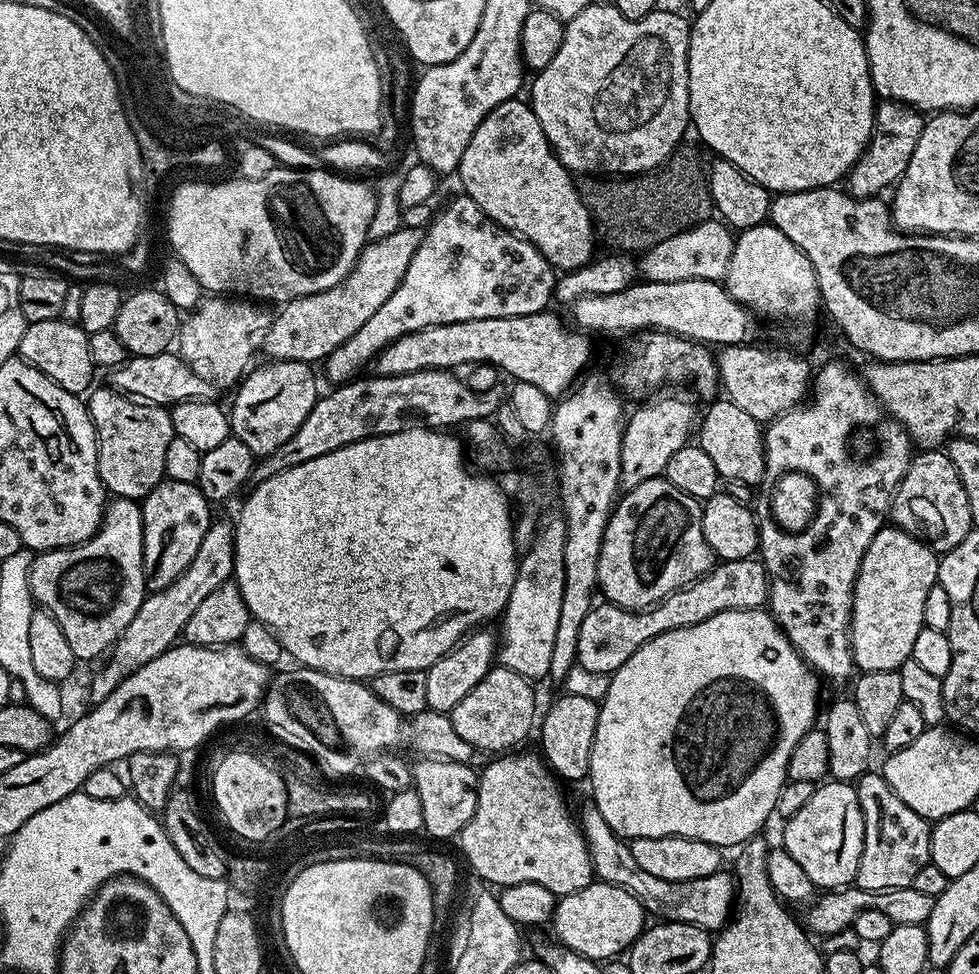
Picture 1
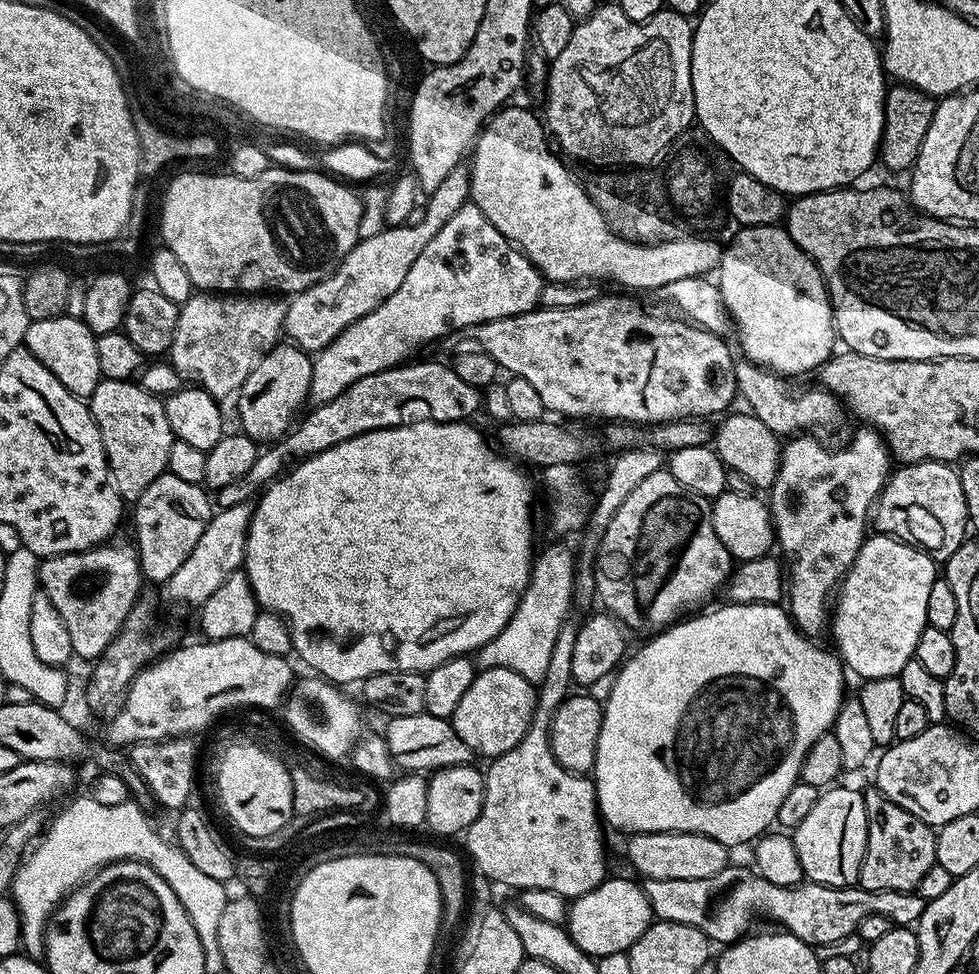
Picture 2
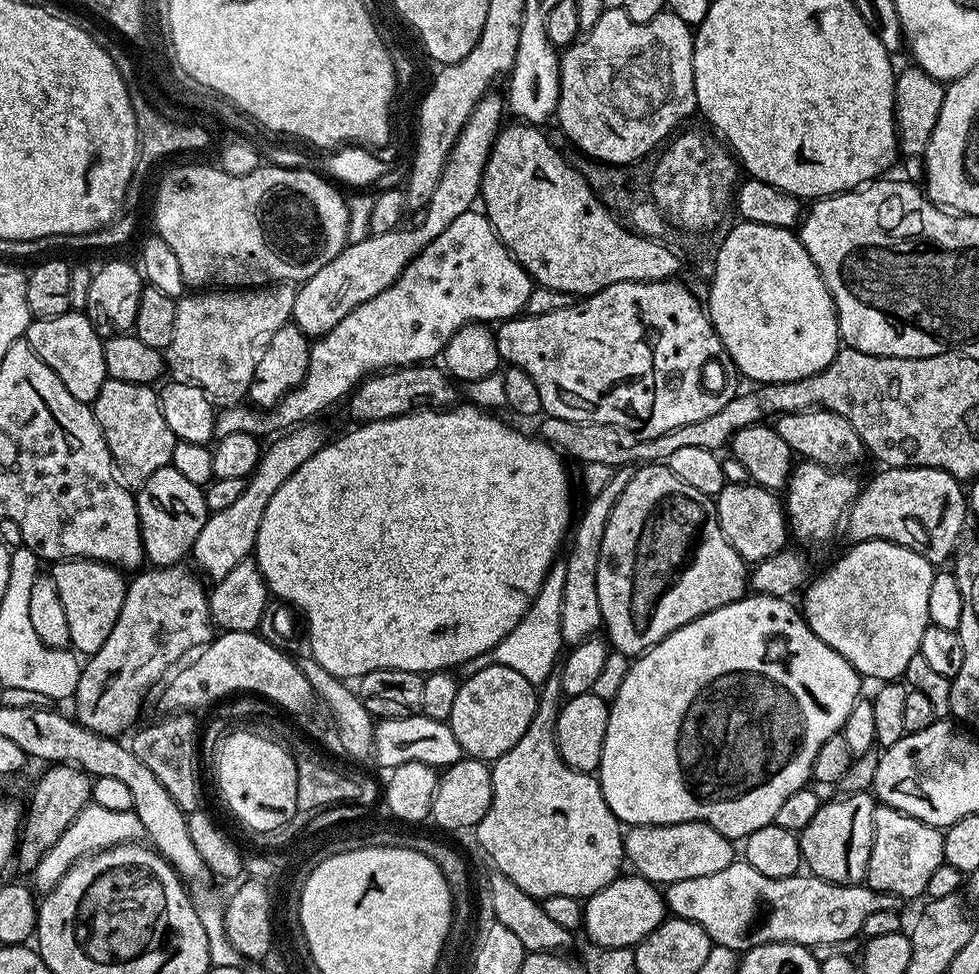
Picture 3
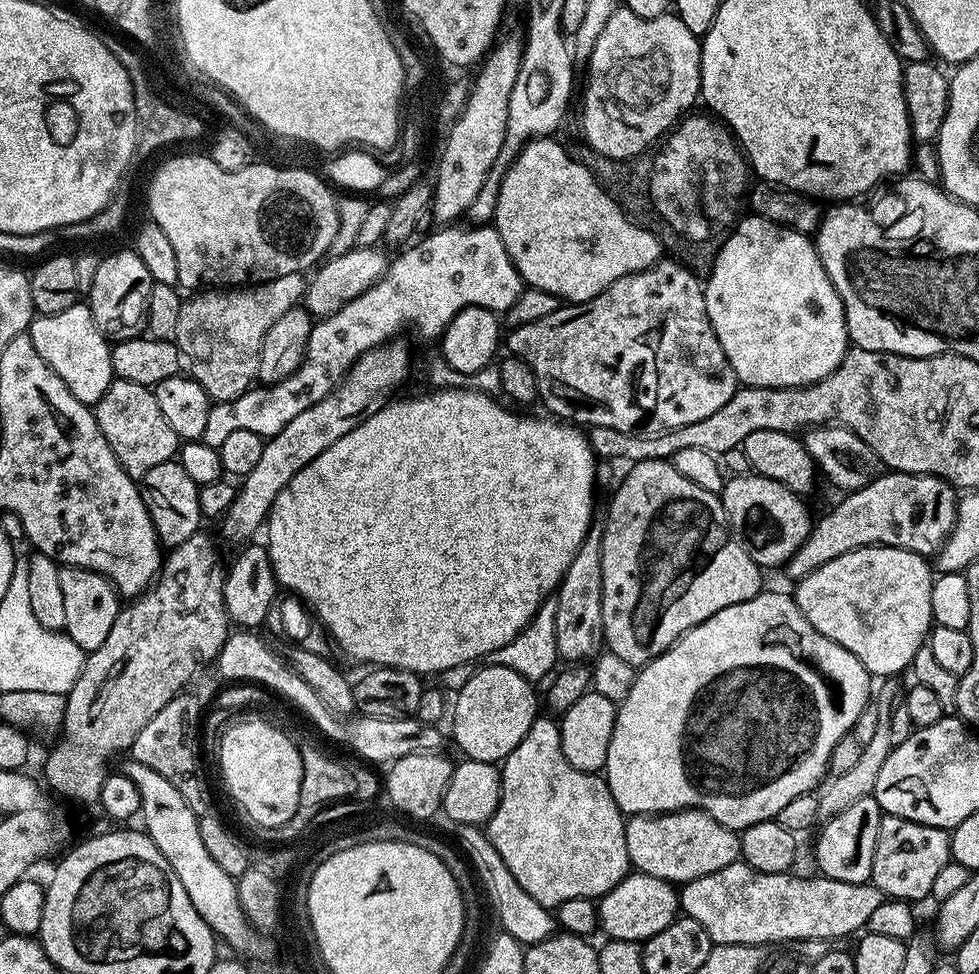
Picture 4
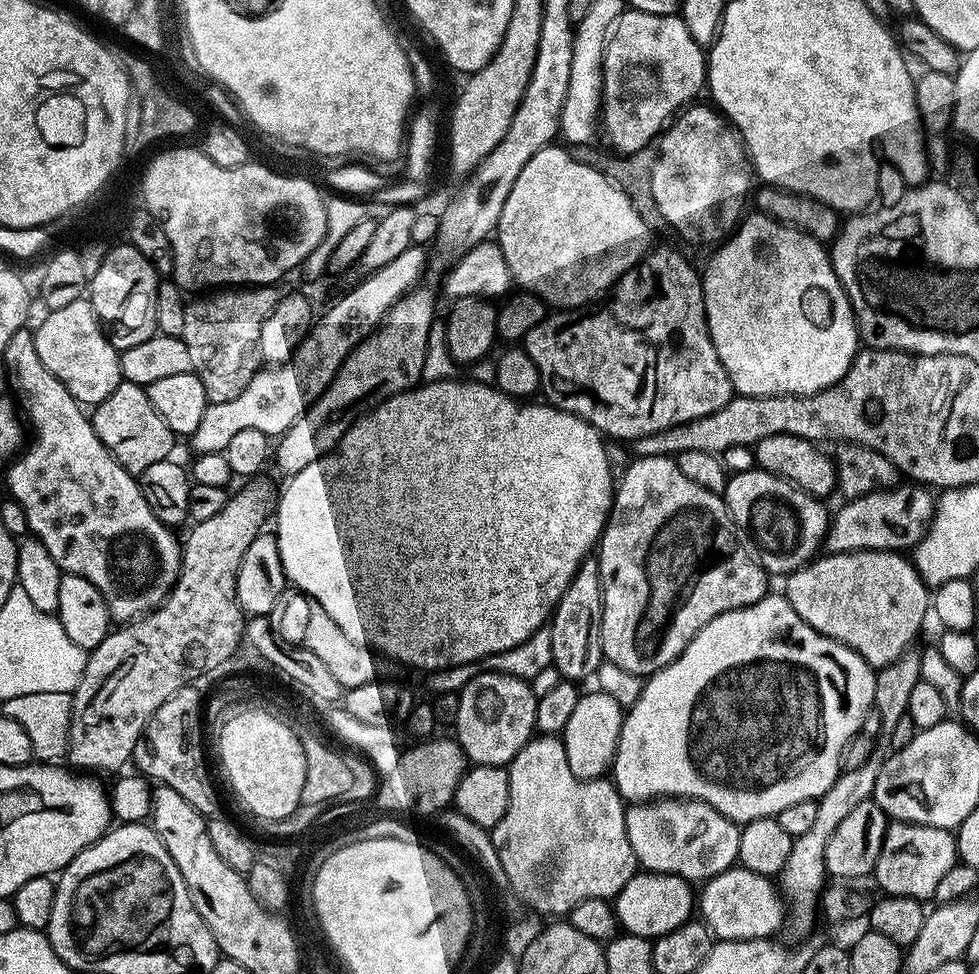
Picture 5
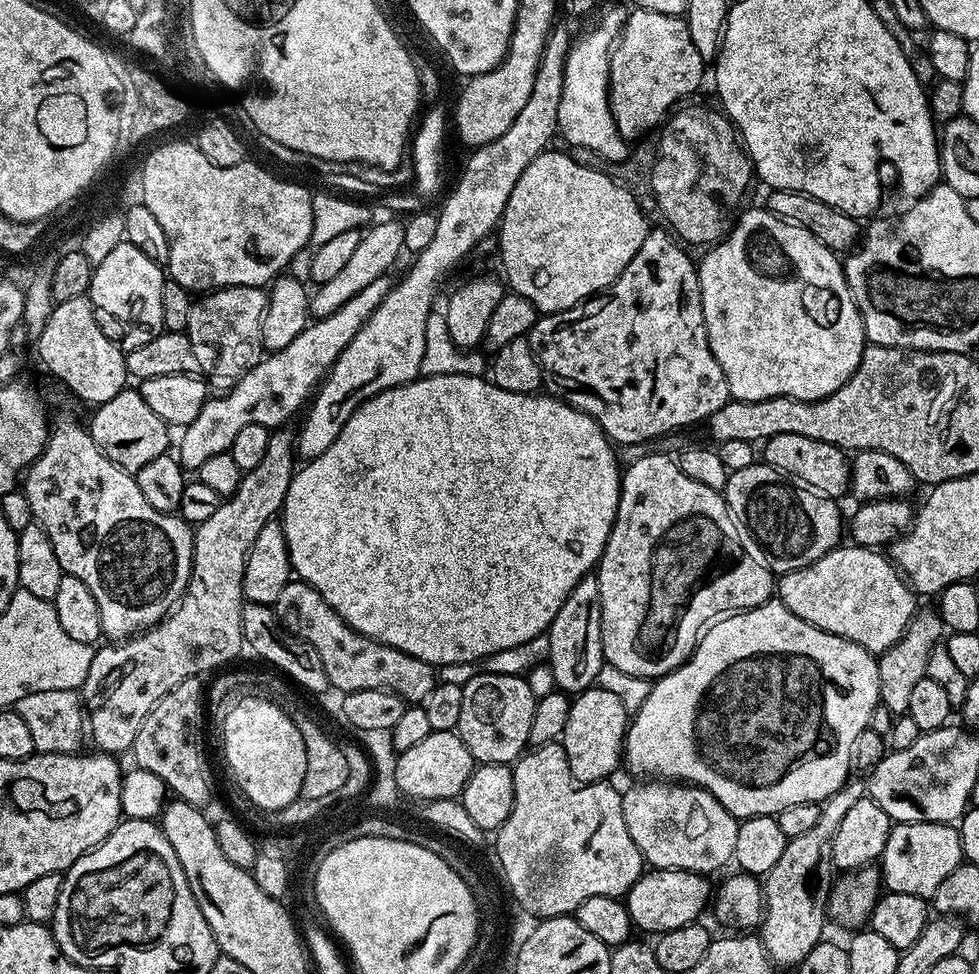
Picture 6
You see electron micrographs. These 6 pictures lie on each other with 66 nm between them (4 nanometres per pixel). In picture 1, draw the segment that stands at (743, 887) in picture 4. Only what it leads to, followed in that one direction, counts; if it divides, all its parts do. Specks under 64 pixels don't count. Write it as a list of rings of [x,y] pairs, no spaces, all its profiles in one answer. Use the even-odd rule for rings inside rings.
[[[587,802],[578,808],[578,823],[580,832],[590,854],[593,877],[601,884],[624,888],[644,907],[645,913],[661,912],[664,920],[677,920],[704,928],[710,934],[715,934],[728,923],[734,911],[736,897],[736,882],[727,871],[721,870],[706,878],[694,878],[686,882],[666,882],[662,878],[654,878],[634,862],[634,854],[629,841],[618,835],[602,818],[602,810],[594,802]],[[855,886],[839,890],[828,890],[807,905],[808,924],[806,920],[806,928],[809,933],[815,934],[817,932],[817,937],[820,938],[834,935],[838,931],[844,931],[852,927],[854,918],[858,914],[862,914],[862,910],[867,908],[882,910],[882,914],[886,914],[886,918],[890,918],[893,924],[927,925],[930,918],[930,910],[934,910],[935,901],[936,897],[930,894],[922,894],[919,890],[914,890],[912,887],[895,888],[885,892],[867,892]]]

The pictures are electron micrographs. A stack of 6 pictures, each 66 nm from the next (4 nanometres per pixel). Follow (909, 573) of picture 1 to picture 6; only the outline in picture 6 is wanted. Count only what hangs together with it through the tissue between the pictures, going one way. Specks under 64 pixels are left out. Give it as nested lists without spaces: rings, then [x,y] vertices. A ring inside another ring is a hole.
[[[844,547],[833,548],[810,566],[783,573],[778,580],[778,599],[798,618],[823,632],[846,638],[873,654],[890,650],[917,615],[918,596],[883,551]]]

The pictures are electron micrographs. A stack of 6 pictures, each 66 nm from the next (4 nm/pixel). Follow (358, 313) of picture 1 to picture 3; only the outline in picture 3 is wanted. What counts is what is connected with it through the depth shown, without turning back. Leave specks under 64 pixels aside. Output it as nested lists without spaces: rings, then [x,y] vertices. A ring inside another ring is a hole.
[[[486,95],[474,106],[464,129],[457,136],[456,144],[449,150],[438,186],[423,208],[420,225],[413,232],[397,230],[377,236],[369,234],[364,241],[345,246],[338,258],[326,262],[318,274],[297,287],[291,323],[297,324],[310,338],[325,336],[338,326],[338,322],[342,322],[342,318],[346,318],[346,314],[350,314],[350,310],[362,306],[362,302],[370,302],[370,298],[382,294],[382,290],[393,284],[410,266],[412,259],[422,254],[422,250],[426,250],[426,246],[430,246],[430,242],[434,242],[434,238],[438,238],[438,234],[442,234],[454,218],[473,211],[475,204],[472,203],[481,199],[480,187],[486,162],[505,123],[506,100],[503,95],[496,95]]]

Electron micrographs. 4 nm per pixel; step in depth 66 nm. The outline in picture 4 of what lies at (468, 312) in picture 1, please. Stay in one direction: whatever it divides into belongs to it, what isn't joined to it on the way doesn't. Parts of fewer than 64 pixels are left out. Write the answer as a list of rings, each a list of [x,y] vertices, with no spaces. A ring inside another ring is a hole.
[[[460,226],[437,227],[440,228],[437,232],[432,232],[425,240],[418,241],[413,248],[405,247],[405,252],[389,263],[387,272],[377,284],[354,298],[354,302],[346,302],[342,310],[317,319],[312,326],[306,354],[294,374],[290,374],[285,380],[279,380],[277,384],[253,386],[237,400],[213,403],[208,410],[203,443],[212,448],[220,448],[233,430],[254,430],[254,434],[265,438],[278,434],[278,430],[282,430],[282,426],[286,426],[286,422],[290,422],[297,414],[302,414],[302,410],[310,410],[314,402],[322,402],[322,398],[326,398],[326,394],[330,394],[344,379],[344,375],[350,370],[350,366],[354,366],[360,355],[380,344],[388,343],[397,334],[403,333],[400,332],[403,328],[416,328],[422,339],[435,341],[444,335],[454,314],[458,314],[466,306],[482,306],[497,314],[507,312],[520,297],[522,281],[518,270],[510,262],[510,254],[506,254],[502,238],[492,226],[456,227]]]

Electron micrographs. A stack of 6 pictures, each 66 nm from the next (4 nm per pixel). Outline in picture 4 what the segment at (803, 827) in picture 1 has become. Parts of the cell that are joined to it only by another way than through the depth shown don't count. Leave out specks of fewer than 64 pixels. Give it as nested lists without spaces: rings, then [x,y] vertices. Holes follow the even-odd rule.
[[[870,795],[854,802],[854,806],[846,806],[846,810],[842,810],[837,816],[823,821],[819,829],[820,837],[816,840],[816,864],[820,867],[817,868],[819,875],[829,876],[838,882],[869,883],[872,879],[874,846],[878,838],[881,815],[880,803],[875,795]]]

